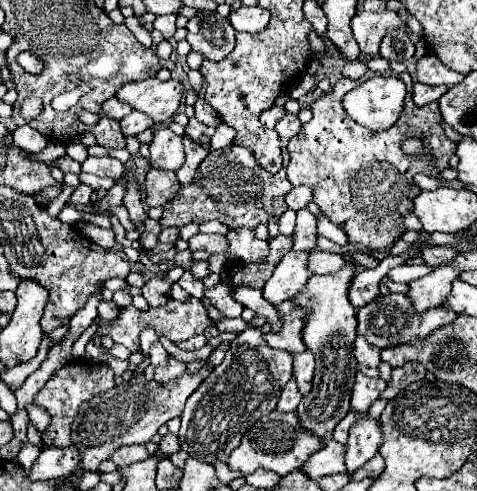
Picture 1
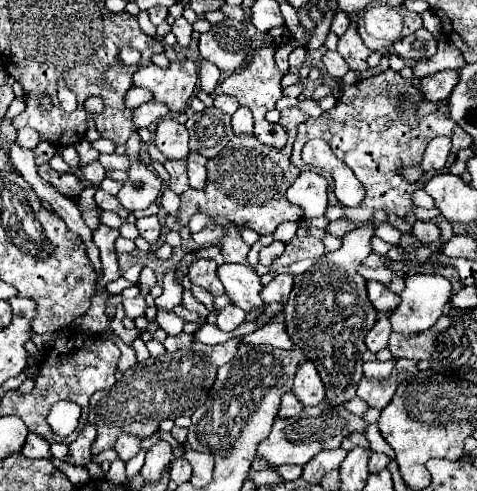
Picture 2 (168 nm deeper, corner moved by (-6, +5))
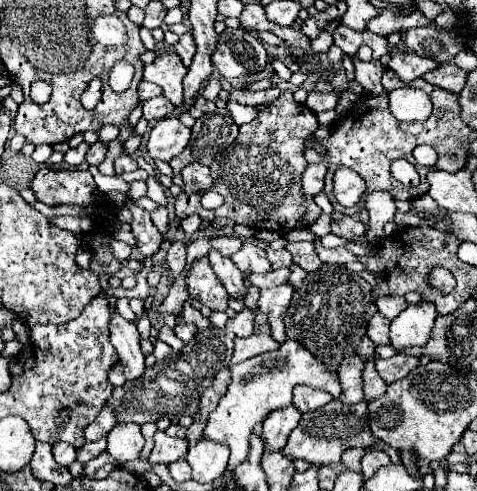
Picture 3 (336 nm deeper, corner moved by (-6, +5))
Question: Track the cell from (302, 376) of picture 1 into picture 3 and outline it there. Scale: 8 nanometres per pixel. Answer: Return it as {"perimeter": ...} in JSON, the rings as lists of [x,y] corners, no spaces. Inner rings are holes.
{"perimeter":[[[296,386],[294,388],[294,406],[302,414],[308,410],[316,410],[316,408],[328,404],[330,400],[332,400],[332,396],[326,394],[324,390],[314,390],[308,386]]]}

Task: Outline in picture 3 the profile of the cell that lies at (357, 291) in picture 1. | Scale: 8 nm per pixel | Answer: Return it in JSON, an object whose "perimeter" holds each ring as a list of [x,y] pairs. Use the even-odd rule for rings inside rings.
{"perimeter":[[[388,296],[388,298],[380,298],[376,306],[378,306],[378,312],[382,312],[388,320],[394,320],[402,310],[406,310],[408,302],[402,296]]]}

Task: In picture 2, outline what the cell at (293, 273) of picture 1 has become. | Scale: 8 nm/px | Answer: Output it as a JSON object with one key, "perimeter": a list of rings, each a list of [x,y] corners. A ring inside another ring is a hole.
{"perimeter":[[[278,274],[278,276],[274,276],[270,280],[270,284],[262,288],[262,300],[266,304],[288,300],[288,294],[292,290],[292,280],[294,280],[294,274]]]}

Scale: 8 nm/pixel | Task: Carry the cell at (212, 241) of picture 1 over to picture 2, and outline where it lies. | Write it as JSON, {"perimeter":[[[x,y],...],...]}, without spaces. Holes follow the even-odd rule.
{"perimeter":[[[224,224],[224,236],[220,238],[220,250],[226,262],[246,262],[246,254],[250,250],[250,246],[242,240],[238,226],[234,224]]]}

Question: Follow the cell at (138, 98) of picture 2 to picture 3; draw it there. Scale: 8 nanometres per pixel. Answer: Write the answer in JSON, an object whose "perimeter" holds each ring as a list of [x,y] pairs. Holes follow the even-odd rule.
{"perimeter":[[[140,82],[138,86],[138,96],[140,100],[148,100],[148,98],[154,98],[154,96],[160,96],[162,94],[162,88],[158,84],[152,84],[152,82]]]}

